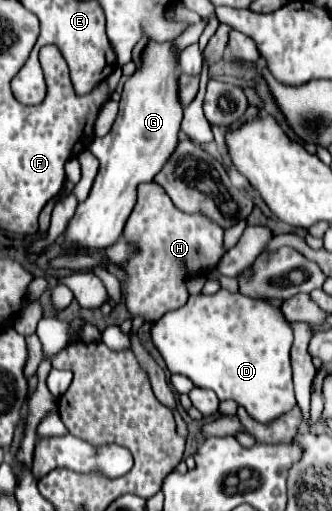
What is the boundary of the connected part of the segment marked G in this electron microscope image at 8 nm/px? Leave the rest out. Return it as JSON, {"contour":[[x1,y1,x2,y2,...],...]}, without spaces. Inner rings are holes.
{"contour":[[148,41,134,75,124,83,120,113,112,131,108,137,94,139,90,145,92,155,100,161,100,169,88,199,78,205,64,231,62,251,66,255,98,253,112,247,120,239,126,219,136,203,136,185,152,181,172,155,182,123,176,71,178,57,172,53,172,41]]}

